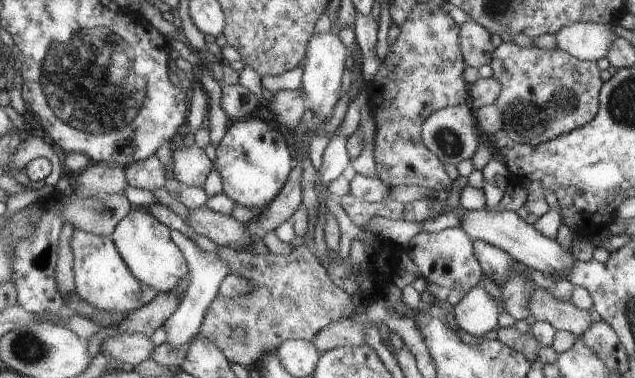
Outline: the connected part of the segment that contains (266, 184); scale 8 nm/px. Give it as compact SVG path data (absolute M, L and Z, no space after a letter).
M241 118L229 122L225 136L217 144L216 160L213 170L217 171L223 180L223 193L235 205L245 208L259 208L272 203L284 189L293 171L293 156L285 138L277 128L259 118Z

